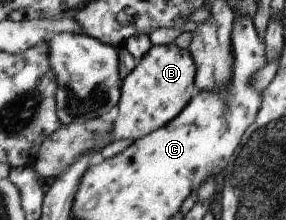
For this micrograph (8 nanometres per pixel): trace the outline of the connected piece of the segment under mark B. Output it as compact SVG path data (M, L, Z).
M175 43L151 46L136 67L121 83L121 97L117 108L118 117L114 122L112 139L140 138L170 123L198 95L195 84L196 66L189 49L182 49Z

